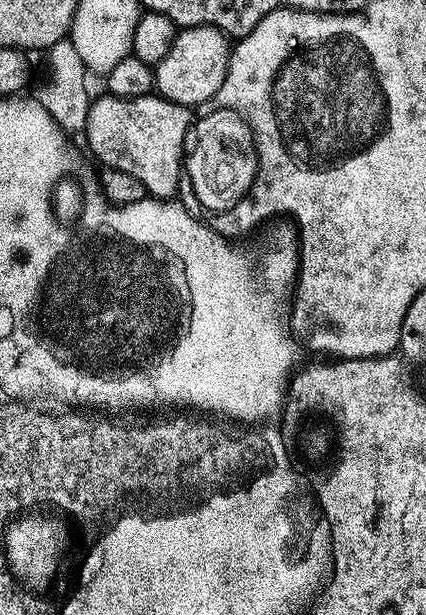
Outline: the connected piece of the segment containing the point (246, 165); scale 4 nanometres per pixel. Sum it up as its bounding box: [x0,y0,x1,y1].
[182,108,256,213]

